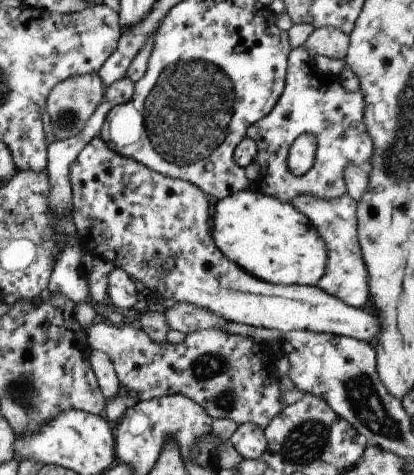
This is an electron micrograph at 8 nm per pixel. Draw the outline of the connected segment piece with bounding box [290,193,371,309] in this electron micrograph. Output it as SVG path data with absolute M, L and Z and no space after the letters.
M348 193L333 199L298 195L290 202L294 208L304 213L311 222L311 226L317 229L329 254L325 273L316 286L351 307L360 309L368 306L371 298L369 276L362 260L359 240L357 239L357 202Z

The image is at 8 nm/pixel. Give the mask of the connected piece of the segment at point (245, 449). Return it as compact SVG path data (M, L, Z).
M242 423L228 440L244 459L260 459L267 449L265 429L252 423Z

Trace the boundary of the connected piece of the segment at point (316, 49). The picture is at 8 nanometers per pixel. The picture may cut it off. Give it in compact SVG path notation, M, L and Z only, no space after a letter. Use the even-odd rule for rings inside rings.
M320 27L303 44L312 56L320 55L329 59L344 59L347 55L349 36L334 27Z

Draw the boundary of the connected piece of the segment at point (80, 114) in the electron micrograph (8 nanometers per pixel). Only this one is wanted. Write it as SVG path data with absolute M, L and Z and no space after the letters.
M98 73L73 76L57 84L46 104L46 110L51 117L52 134L56 141L61 141L80 134L92 113L105 98L106 86Z

